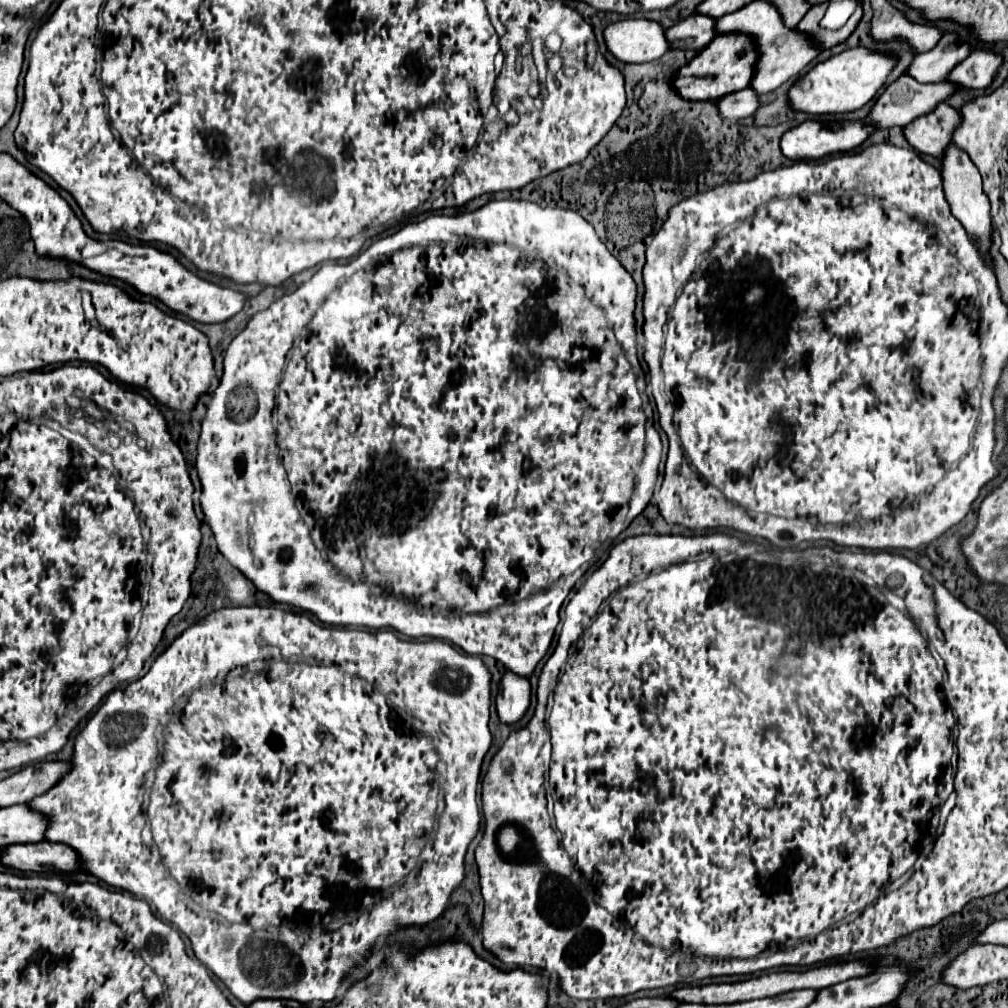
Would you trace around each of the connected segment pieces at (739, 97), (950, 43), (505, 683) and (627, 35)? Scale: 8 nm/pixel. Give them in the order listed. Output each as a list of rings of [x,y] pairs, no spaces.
[[[745,88],[745,90],[733,92],[729,96],[723,96],[717,102],[717,106],[719,106],[721,116],[725,116],[729,120],[741,120],[741,118],[753,116],[759,110],[761,100],[751,88]]]
[[[955,32],[943,34],[933,50],[915,56],[907,74],[917,82],[943,82],[949,72],[971,54],[971,50],[973,46],[969,42],[961,42]]]
[[[507,670],[501,680],[501,692],[495,698],[501,722],[515,724],[529,708],[529,698],[531,698],[529,678],[517,676]]]
[[[627,18],[609,24],[605,28],[605,42],[613,56],[631,64],[659,60],[671,48],[665,28],[645,18]]]

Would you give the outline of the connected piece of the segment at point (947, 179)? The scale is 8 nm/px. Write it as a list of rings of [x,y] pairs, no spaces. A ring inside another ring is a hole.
[[[951,144],[945,150],[943,156],[943,188],[945,188],[945,198],[951,206],[953,216],[963,224],[963,228],[967,230],[967,234],[975,240],[977,248],[981,248],[981,256],[985,256],[985,264],[989,264],[989,268],[993,268],[993,258],[991,258],[991,244],[993,244],[993,216],[991,216],[991,208],[989,208],[989,198],[985,196],[985,192],[981,190],[981,174],[975,168],[975,164],[969,160],[969,156],[957,148],[955,144]]]

